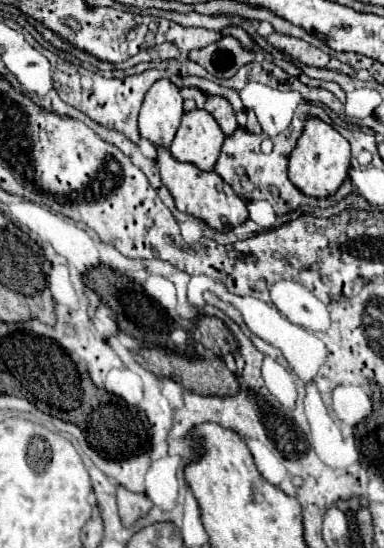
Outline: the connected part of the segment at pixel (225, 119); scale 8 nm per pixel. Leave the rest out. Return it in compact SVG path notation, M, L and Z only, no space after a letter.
M207 96L205 110L217 120L217 124L221 126L221 130L223 130L225 134L231 134L231 130L237 128L235 112L233 112L231 104L229 104L223 96Z

